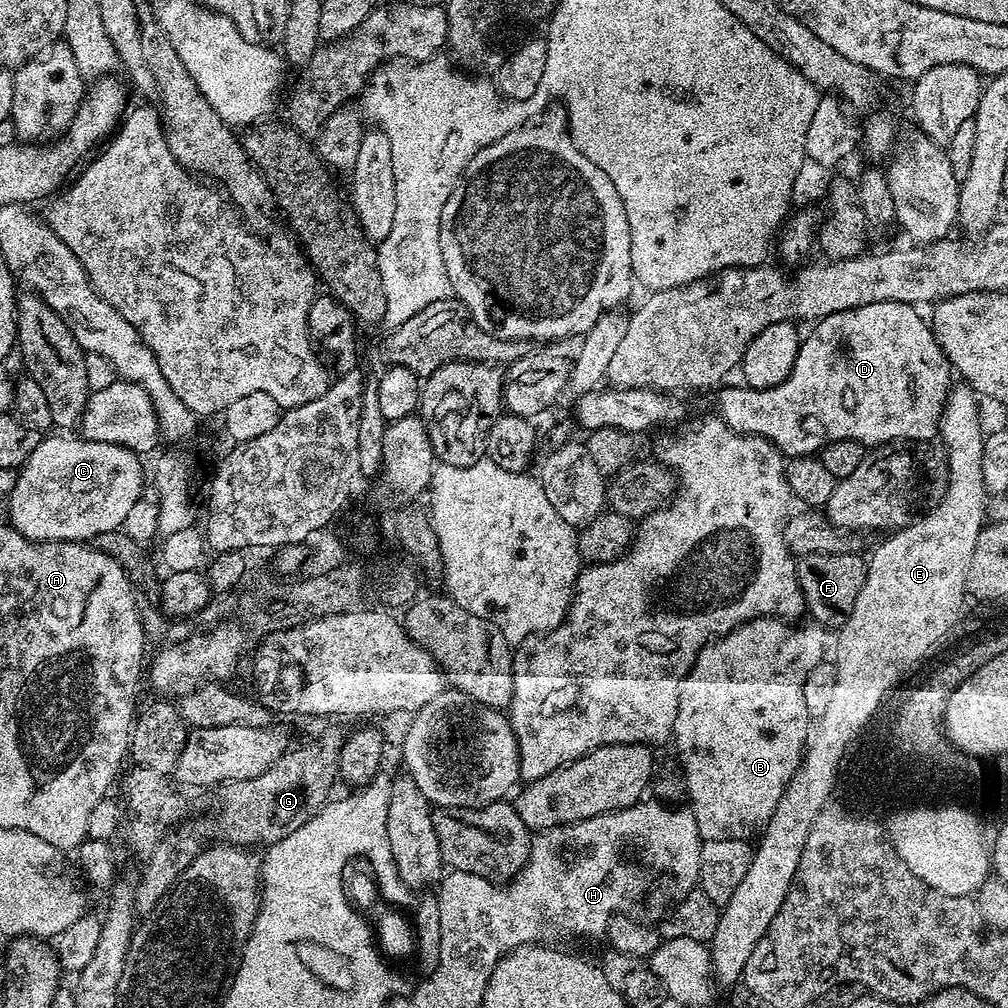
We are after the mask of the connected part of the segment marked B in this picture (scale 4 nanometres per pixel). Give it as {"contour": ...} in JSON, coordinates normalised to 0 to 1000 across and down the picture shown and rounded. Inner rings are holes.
{"contour":[[[755,611],[748,615],[742,615],[734,619],[726,627],[719,627],[717,631],[699,638],[698,643],[692,649],[688,661],[679,670],[675,676],[673,685],[673,712],[669,712],[667,721],[667,734],[671,738],[671,746],[675,749],[675,762],[678,781],[681,783],[682,797],[687,803],[688,812],[692,815],[695,834],[699,833],[740,833],[745,834],[751,827],[757,826],[758,820],[764,815],[768,808],[768,800],[772,800],[772,792],[776,792],[776,784],[788,772],[788,768],[794,762],[794,755],[798,753],[798,743],[802,736],[804,725],[804,711],[800,704],[800,695],[796,692],[796,681],[800,681],[800,669],[808,665],[813,656],[818,654],[816,622],[802,617],[799,623],[789,623],[789,618],[775,615],[769,611]]]}

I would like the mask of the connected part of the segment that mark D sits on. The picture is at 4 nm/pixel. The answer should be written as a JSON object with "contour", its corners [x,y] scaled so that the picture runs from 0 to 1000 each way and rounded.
{"contour":[[[863,300],[863,304],[851,304],[847,308],[835,308],[831,312],[823,312],[819,315],[809,318],[805,322],[806,330],[799,332],[794,339],[794,346],[788,355],[788,363],[784,371],[772,383],[763,385],[722,385],[713,386],[714,405],[712,412],[730,429],[738,433],[755,433],[762,437],[779,453],[810,452],[823,438],[835,438],[846,437],[858,442],[871,440],[870,442],[885,442],[890,438],[921,438],[933,428],[933,416],[937,410],[937,400],[940,397],[940,389],[946,384],[946,366],[941,361],[938,351],[931,343],[929,333],[924,327],[922,318],[912,313],[910,307],[899,300]]]}

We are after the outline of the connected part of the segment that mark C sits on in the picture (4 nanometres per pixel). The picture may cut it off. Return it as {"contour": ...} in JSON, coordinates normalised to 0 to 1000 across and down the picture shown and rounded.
{"contour":[[[56,431],[41,436],[39,442],[30,450],[27,460],[19,465],[12,493],[8,496],[8,512],[18,530],[38,540],[49,538],[90,538],[97,530],[105,530],[114,524],[122,525],[125,510],[133,498],[145,487],[145,464],[139,461],[140,453],[121,441],[109,438],[93,438],[82,435],[70,437],[70,432]]]}

